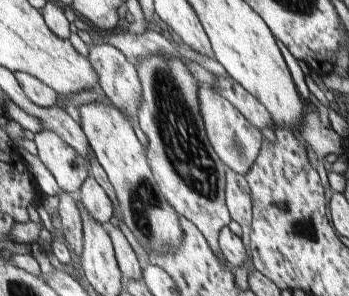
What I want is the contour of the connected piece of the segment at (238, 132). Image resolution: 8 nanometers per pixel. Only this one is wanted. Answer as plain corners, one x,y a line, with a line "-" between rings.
199,86
198,101
211,146
217,150
218,156
227,168
245,176
252,170
252,166
263,148
261,132
243,116
242,112
239,112
238,108
235,108
234,104
231,104
230,100
227,100
214,88

